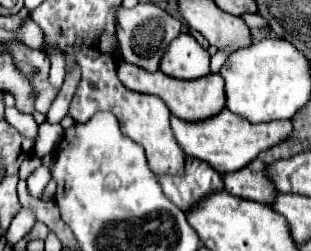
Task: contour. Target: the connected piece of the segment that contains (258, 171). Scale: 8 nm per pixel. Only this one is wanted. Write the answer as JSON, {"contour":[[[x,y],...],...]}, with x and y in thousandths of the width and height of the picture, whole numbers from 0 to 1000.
{"contour":[[[833,633],[807,641],[756,689],[723,689],[717,721],[723,761],[756,785],[865,809],[865,793],[878,793],[884,777],[884,745],[852,705],[852,649],[839,649]]]}

